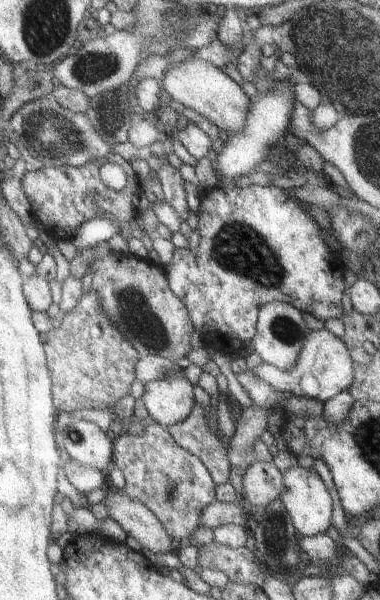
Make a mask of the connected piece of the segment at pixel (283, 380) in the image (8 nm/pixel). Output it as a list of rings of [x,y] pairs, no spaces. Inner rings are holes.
[[[326,329],[308,330],[302,342],[296,364],[290,370],[281,370],[260,362],[251,372],[258,380],[278,393],[290,392],[296,397],[314,398],[325,404],[334,394],[347,390],[352,383],[352,366],[344,342]]]

